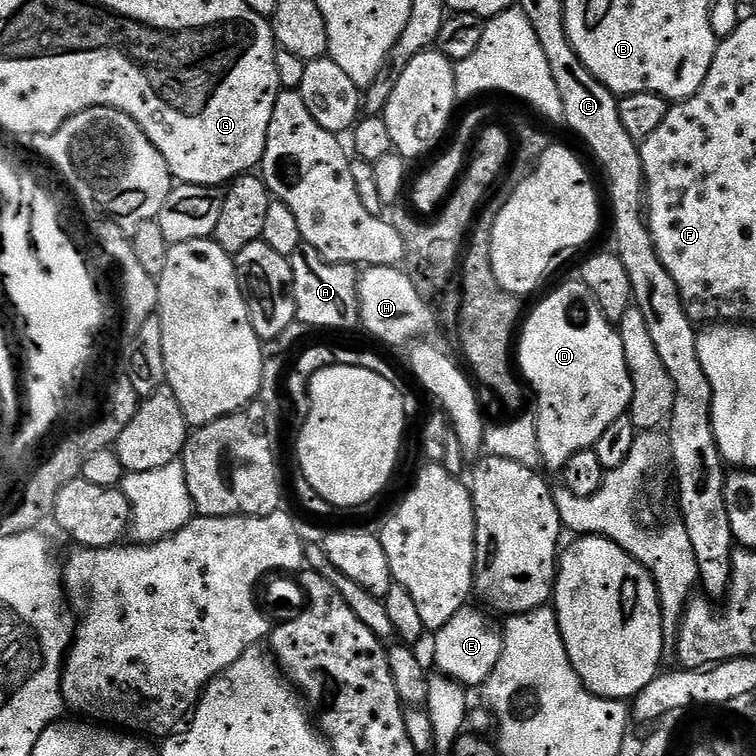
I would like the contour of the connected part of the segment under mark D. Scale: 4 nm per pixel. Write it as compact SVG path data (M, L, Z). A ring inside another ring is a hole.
M579 282L554 289L529 316L527 313L518 336L518 368L530 388L532 383L536 391L534 415L538 450L543 467L548 467L552 472L563 470L574 454L595 448L606 426L610 426L614 418L625 415L632 405L632 375L626 366L626 350L622 350L622 338L617 325L602 314L595 300L586 299L586 289ZM583 300L586 302L580 309L572 308Z

